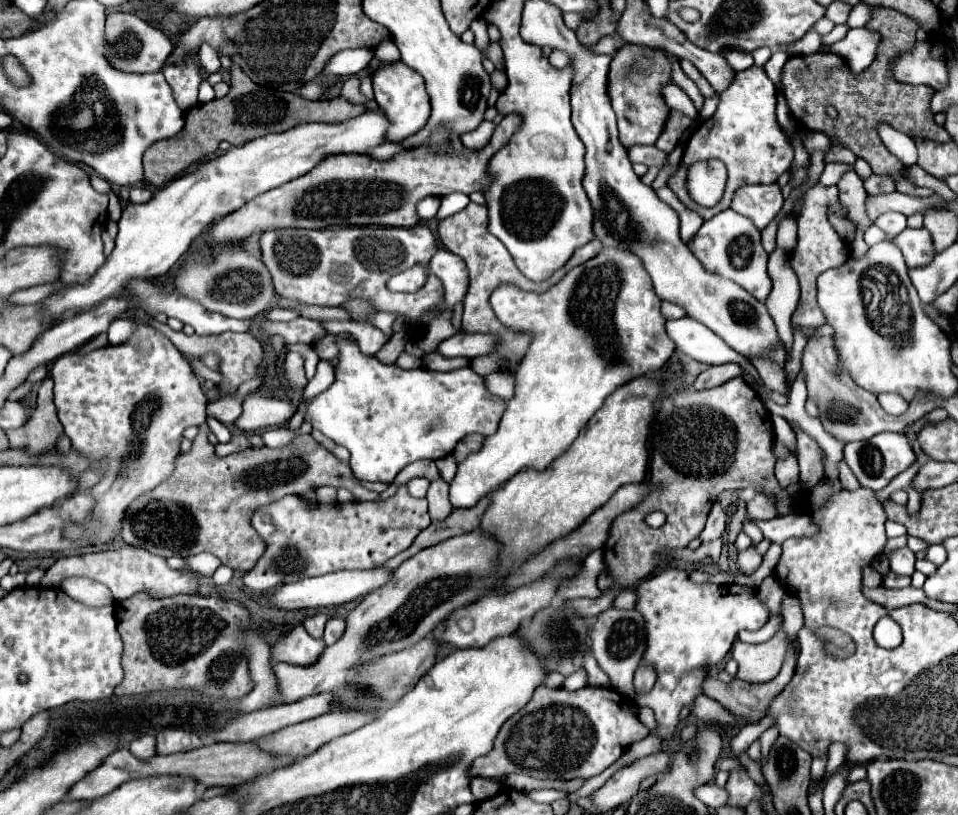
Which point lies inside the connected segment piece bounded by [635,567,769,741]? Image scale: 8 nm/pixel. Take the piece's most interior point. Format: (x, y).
(690, 626)

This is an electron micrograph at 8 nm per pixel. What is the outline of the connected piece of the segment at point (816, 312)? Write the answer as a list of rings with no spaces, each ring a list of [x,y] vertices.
[[[815,185],[813,189],[809,189],[805,193],[805,205],[801,209],[801,213],[797,215],[797,225],[799,225],[799,239],[797,239],[797,247],[789,253],[789,263],[793,267],[793,271],[799,277],[799,285],[801,285],[801,309],[793,315],[791,323],[801,327],[801,329],[817,329],[821,325],[825,325],[825,315],[817,303],[817,277],[831,269],[833,265],[841,265],[845,263],[845,259],[849,257],[849,247],[845,245],[845,241],[833,231],[833,227],[827,221],[827,209],[829,207],[837,207],[837,213],[845,215],[845,211],[839,205],[837,199],[837,187],[819,187]]]

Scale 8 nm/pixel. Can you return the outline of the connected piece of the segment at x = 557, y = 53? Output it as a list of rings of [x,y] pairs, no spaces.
[[[553,49],[553,51],[551,51],[551,55],[549,55],[549,63],[551,63],[553,67],[557,67],[557,69],[565,69],[565,67],[569,67],[571,57],[569,57],[569,53],[567,53],[567,51]]]

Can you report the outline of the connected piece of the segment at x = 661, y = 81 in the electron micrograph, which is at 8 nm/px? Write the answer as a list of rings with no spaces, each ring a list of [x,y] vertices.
[[[625,45],[619,49],[611,61],[611,71],[609,71],[609,95],[613,103],[613,111],[619,121],[619,131],[621,131],[621,145],[627,149],[631,145],[653,145],[657,141],[657,135],[661,133],[661,123],[665,123],[665,111],[667,105],[661,99],[661,85],[665,85],[671,79],[671,65],[665,53],[657,51],[657,61],[645,69],[645,71],[635,71],[635,75],[627,75],[629,63],[635,63],[635,51],[637,45]]]

